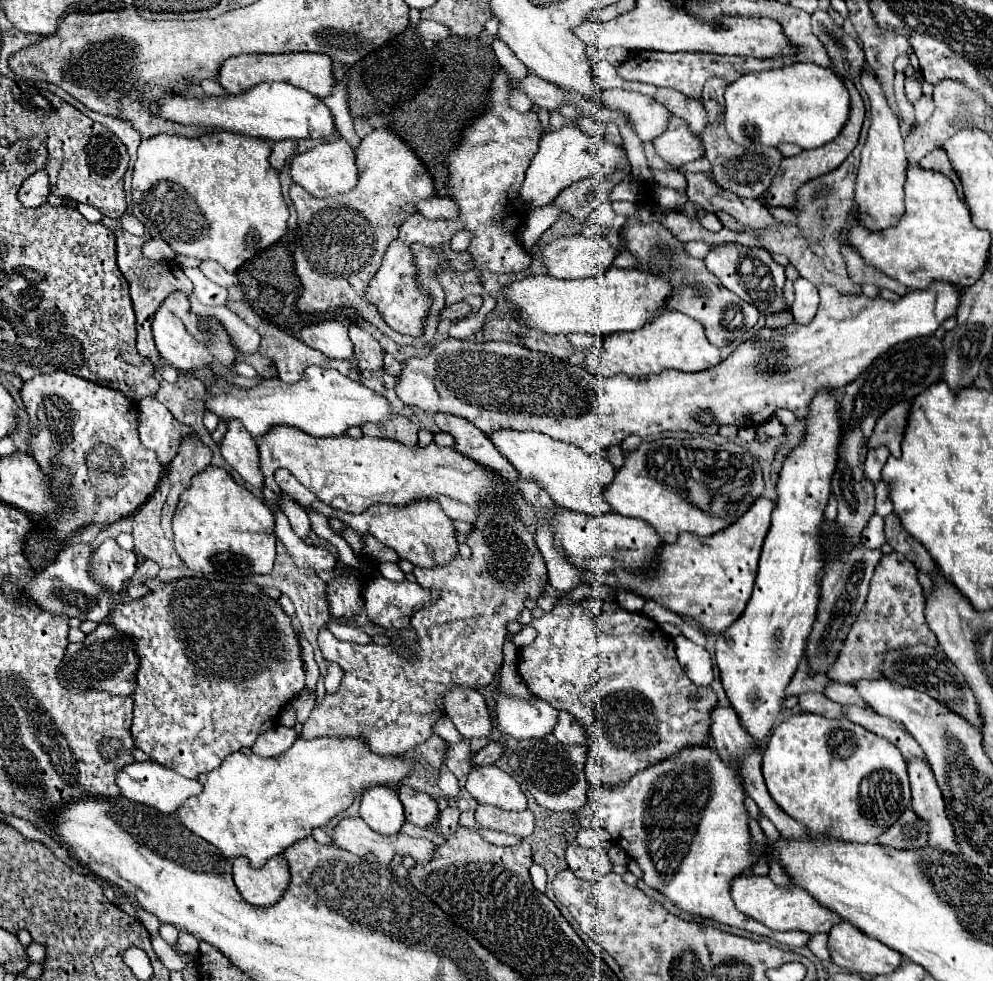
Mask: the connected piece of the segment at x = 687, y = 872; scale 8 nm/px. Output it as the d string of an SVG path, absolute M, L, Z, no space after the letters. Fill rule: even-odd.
M694 744L694 748L682 748L682 752L676 752L674 756L666 756L660 762L652 764L650 768L636 772L630 780L622 784L602 786L600 800L594 804L592 824L604 826L610 832L614 844L624 848L626 854L640 864L644 872L642 880L650 888L656 888L662 894L666 894L678 908L706 918L714 918L716 922L742 928L754 934L772 936L780 944L806 946L810 934L774 932L766 928L762 922L756 922L754 918L746 918L746 914L738 912L732 902L730 896L732 880L738 878L750 866L754 866L760 858L750 838L744 798L746 798L744 786L738 780L738 774L732 768L732 764L728 760L722 760L720 754L714 752L710 744Z

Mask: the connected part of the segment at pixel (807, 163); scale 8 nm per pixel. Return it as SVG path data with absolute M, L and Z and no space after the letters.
M844 80L844 82L846 82L846 88L850 92L850 100L852 100L852 114L850 114L848 124L842 128L840 136L836 140L832 140L830 144L824 144L824 146L820 146L816 150L802 150L798 156L790 156L790 158L782 160L780 170L776 172L772 184L770 184L768 192L766 192L766 202L770 206L792 208L794 202L796 202L796 192L798 192L798 188L802 184L806 184L812 178L818 178L818 176L822 176L822 174L832 172L834 168L838 168L846 160L846 156L850 154L850 146L858 144L858 136L860 136L860 128L862 128L862 118L864 118L864 104L860 102L860 94L858 94L854 82L852 80Z

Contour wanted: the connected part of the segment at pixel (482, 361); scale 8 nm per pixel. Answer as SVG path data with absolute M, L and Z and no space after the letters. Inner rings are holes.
M932 284L930 288L926 290L912 290L908 292L906 296L902 296L898 302L888 302L888 300L882 300L882 298L866 298L864 294L858 294L858 296L838 296L838 292L830 286L818 286L820 290L820 308L818 308L818 314L814 316L814 320L806 326L800 326L800 324L790 324L786 328L778 328L778 330L770 330L770 328L762 328L754 338L750 338L748 342L740 344L724 362L720 362L718 366L714 368L708 368L704 372L698 372L698 374L686 374L686 372L678 372L678 370L664 370L662 374L654 374L654 376L648 376L644 380L630 380L626 374L618 374L618 376L610 376L610 378L602 378L602 376L594 376L594 372L590 372L588 368L582 368L582 366L574 366L574 364L568 364L552 354L546 354L546 352L536 352L536 350L530 350L530 348L524 348L524 346L518 346L518 344L508 344L508 342L476 342L476 340L456 340L456 338L448 338L440 344L434 346L432 352L428 352L426 356L422 358L410 358L404 368L402 368L402 374L398 376L398 386L396 386L396 394L410 406L416 406L424 412L448 412L448 414L456 414L456 416L462 416L466 420L470 420L472 424L476 424L484 434L490 434L490 432L496 432L496 430L536 430L536 432L544 432L552 438L558 438L558 440L564 440L564 442L570 442L574 446L578 446L580 450L592 454L592 456L602 456L604 460L608 460L608 448L610 446L618 446L624 438L628 438L630 434L636 434L636 436L650 436L650 434L658 434L667 431L686 431L686 432L700 432L700 434L716 434L718 432L718 426L720 424L734 424L734 426L756 426L756 424L764 424L766 420L770 420L770 416L774 416L774 412L778 408L786 408L790 410L796 418L804 420L810 412L810 402L812 398L816 396L816 392L820 390L828 390L832 392L834 388L842 388L846 384L850 384L852 380L856 380L856 376L870 366L870 362L874 362L876 356L884 354L888 348L892 348L894 344L898 342L906 342L906 340L912 340L912 338L920 338L920 336L930 336L936 328L940 328L940 324L954 316L956 314L956 308L958 308L958 302L960 302L960 290L958 288L952 288L950 284ZM700 410L708 410L712 416L714 416L714 422L704 426L696 420L696 414Z

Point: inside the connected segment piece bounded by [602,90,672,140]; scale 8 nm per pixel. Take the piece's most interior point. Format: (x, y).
(649, 119)

